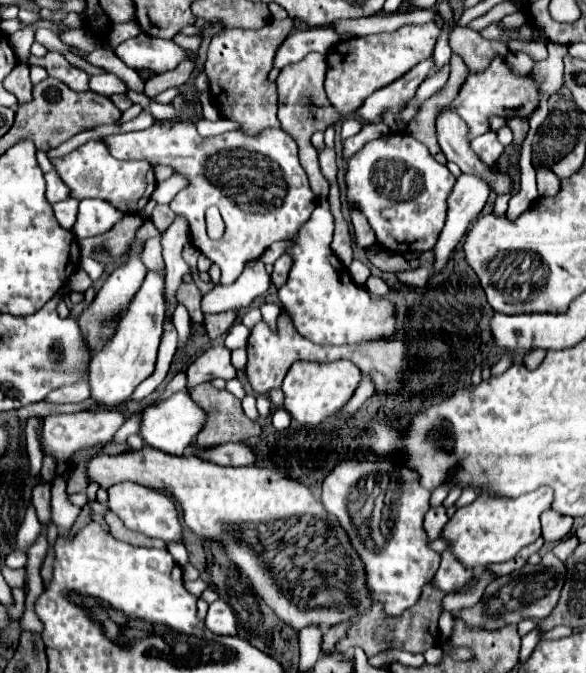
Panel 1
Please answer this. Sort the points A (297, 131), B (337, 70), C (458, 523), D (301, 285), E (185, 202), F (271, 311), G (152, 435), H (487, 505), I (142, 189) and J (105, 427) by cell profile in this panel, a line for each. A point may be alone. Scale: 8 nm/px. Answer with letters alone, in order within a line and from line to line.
A
B
C H
D
E
F
G
I
J

